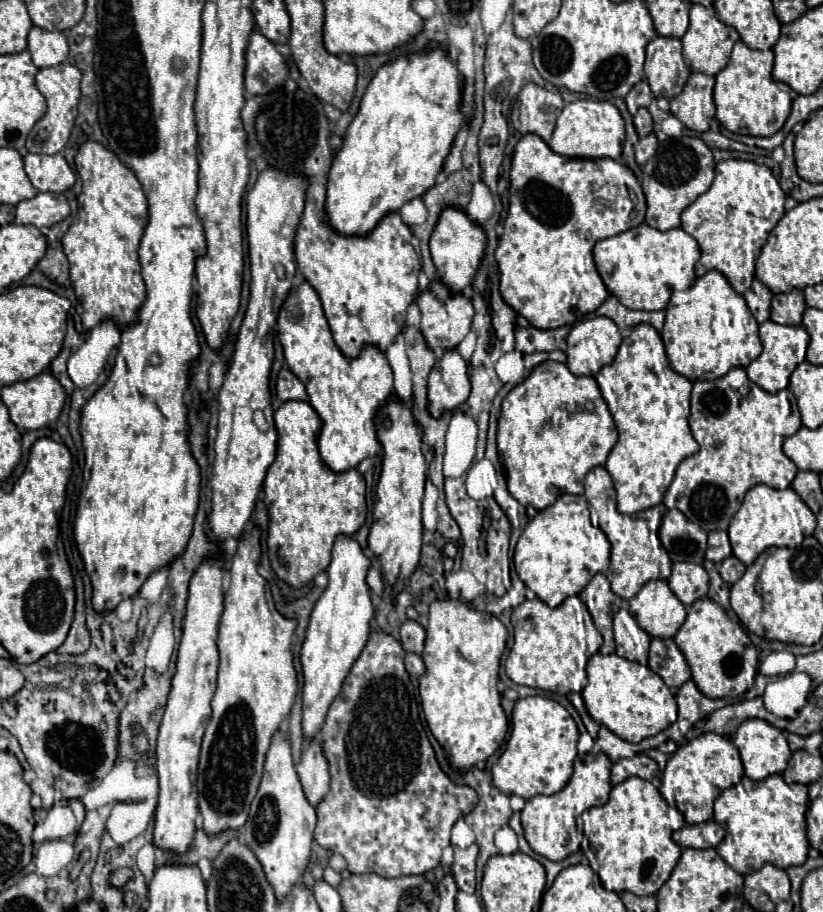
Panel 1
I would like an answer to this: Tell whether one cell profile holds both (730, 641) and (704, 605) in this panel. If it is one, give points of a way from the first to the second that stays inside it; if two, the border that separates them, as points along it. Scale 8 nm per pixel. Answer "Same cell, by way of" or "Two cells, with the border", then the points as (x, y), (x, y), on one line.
Same cell, by way of (729, 641), (705, 624)

